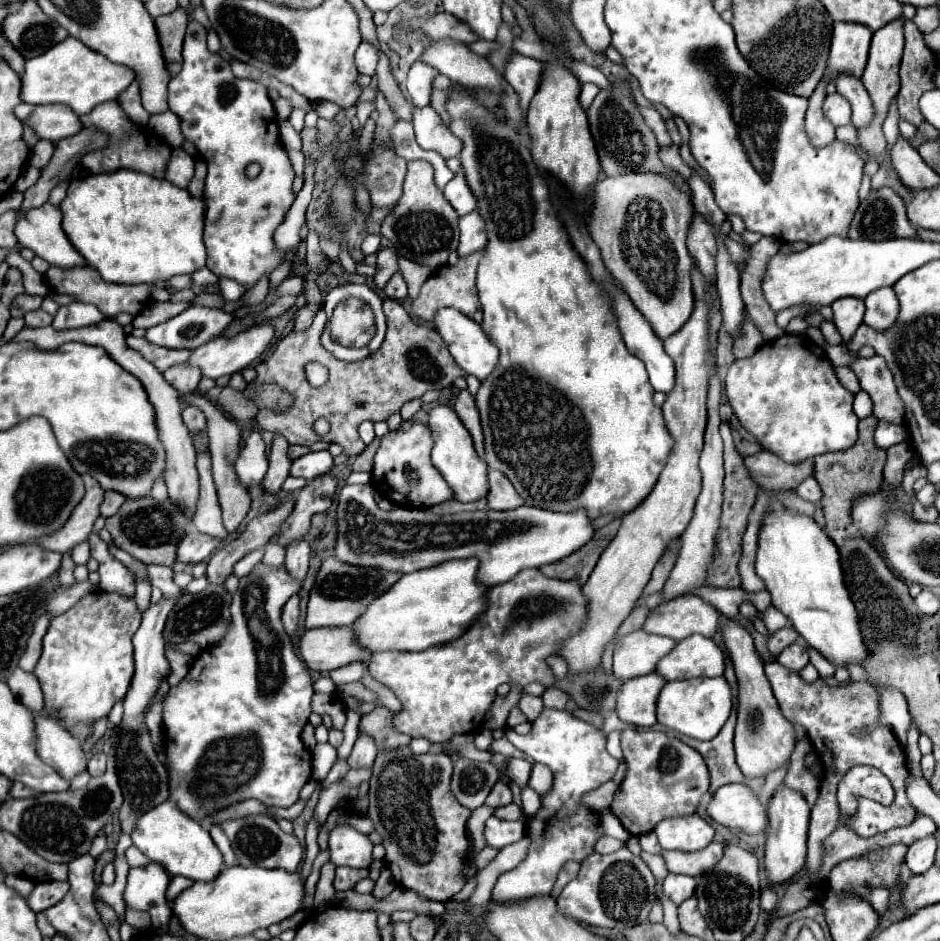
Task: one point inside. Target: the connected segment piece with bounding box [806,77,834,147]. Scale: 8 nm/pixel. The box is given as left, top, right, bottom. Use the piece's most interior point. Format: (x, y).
(820, 133)

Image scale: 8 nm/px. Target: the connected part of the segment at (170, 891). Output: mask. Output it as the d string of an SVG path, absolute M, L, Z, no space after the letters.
M174 877L166 889L166 901L172 901L184 887L190 887L192 881L190 879L184 879L184 877Z

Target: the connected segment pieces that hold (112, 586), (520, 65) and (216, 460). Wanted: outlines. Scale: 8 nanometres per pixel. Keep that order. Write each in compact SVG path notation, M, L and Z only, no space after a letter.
M90 533L88 537L92 557L100 563L100 589L102 591L114 591L114 593L124 593L124 595L134 595L134 579L128 567L124 567L118 559L114 559L108 553L108 545L96 535Z
M516 53L514 57L510 57L510 61L506 61L504 75L506 75L506 81L512 85L512 89L518 93L520 109L524 117L526 117L530 99L536 95L540 87L542 73L544 73L542 61L536 61L532 57L524 57Z
M188 393L188 395L180 395L188 401L188 405L196 405L198 409L202 409L202 413L206 415L206 433L208 433L208 447L212 453L212 473L214 473L214 481L216 481L216 491L218 491L218 499L220 499L220 507L222 507L222 519L224 519L224 527L228 533L234 533L240 523L244 521L248 509L250 509L250 495L246 489L242 489L242 485L238 485L238 477L234 473L234 461L240 453L238 449L238 441L240 441L240 427L236 421L232 421L226 413L222 413L216 405L212 405L208 399Z

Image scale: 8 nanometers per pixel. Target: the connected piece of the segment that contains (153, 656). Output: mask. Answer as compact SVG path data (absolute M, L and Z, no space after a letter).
M162 597L158 603L152 603L144 615L142 615L142 623L138 627L138 631L134 633L134 663L136 663L136 669L134 669L134 677L132 677L132 683L130 683L130 689L124 697L124 721L122 721L122 727L124 729L140 729L142 725L142 715L144 715L144 709L146 705L150 703L150 699L154 697L162 677L170 671L170 665L168 665L168 659L164 657L164 637L162 637L162 629L164 629L164 623L166 623L166 617L170 613L170 609L174 607L175 600Z

